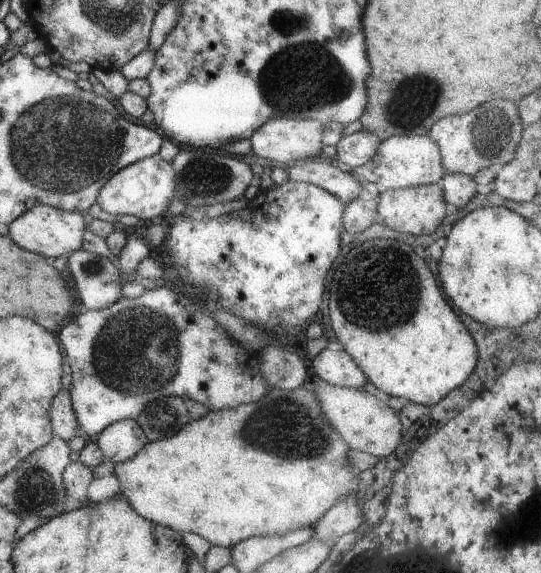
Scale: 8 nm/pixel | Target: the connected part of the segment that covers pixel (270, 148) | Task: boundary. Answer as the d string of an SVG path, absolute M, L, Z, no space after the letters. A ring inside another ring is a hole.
M274 118L274 120L264 122L248 140L250 140L250 146L252 146L252 154L255 156L289 166L296 160L322 158L324 128L325 125L318 120Z

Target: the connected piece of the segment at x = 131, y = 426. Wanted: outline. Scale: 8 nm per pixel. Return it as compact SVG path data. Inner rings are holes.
M135 419L120 420L106 426L96 436L97 446L104 458L122 463L132 458L147 444L147 437Z

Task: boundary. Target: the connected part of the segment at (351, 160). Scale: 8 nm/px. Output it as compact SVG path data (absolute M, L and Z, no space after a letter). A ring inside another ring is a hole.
M366 130L344 136L336 144L337 154L334 156L333 162L345 163L352 169L363 166L374 158L380 142L378 136L374 136L372 132L366 132Z

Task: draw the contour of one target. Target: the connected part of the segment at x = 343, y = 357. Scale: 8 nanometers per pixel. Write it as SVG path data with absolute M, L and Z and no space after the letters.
M319 350L313 355L310 362L317 381L356 389L369 382L364 372L358 368L356 362L345 351Z

